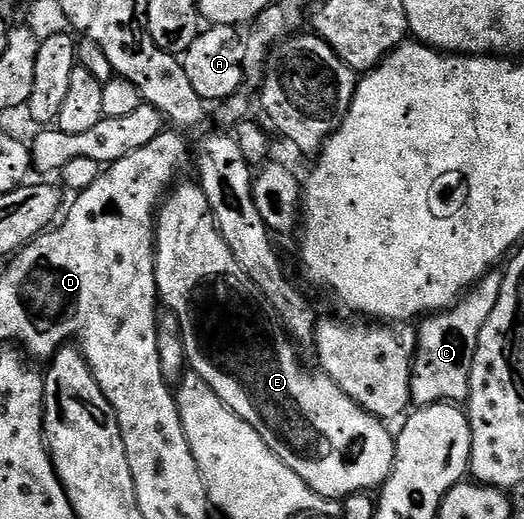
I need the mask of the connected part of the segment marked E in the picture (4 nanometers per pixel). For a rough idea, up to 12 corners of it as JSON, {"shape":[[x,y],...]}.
{"shape":[[201,184],[156,214],[189,368],[312,491],[385,485],[387,422],[309,373]]}

